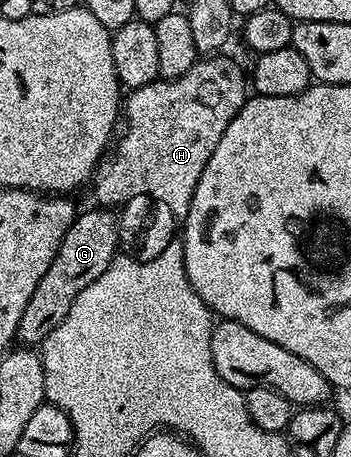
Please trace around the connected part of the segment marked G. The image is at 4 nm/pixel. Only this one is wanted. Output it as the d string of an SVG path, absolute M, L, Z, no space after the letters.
M93 209L86 211L75 218L74 223L68 229L64 241L60 241L60 249L56 257L52 257L52 265L48 265L48 273L40 277L40 285L32 292L28 305L20 316L20 325L16 336L17 342L22 345L40 345L64 321L68 309L104 273L110 268L110 262L119 254L120 248L120 219L113 210Z

